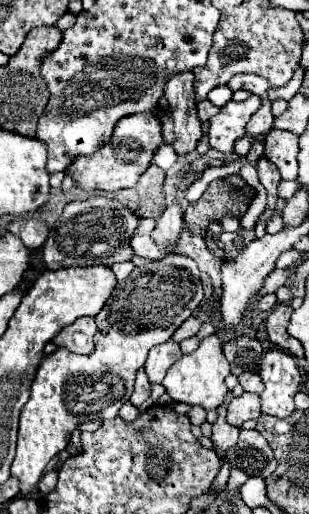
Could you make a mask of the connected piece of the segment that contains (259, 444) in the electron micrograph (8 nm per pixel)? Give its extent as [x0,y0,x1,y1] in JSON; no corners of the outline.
[225,429,277,495]

